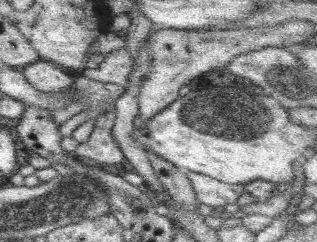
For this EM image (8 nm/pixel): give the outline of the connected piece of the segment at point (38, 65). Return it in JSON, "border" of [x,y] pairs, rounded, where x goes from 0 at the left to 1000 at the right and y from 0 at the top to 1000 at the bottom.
{"border":[[[120,248],[85,264],[66,281],[66,293],[110,368],[151,388],[208,384],[230,351],[221,298],[151,248]]]}

